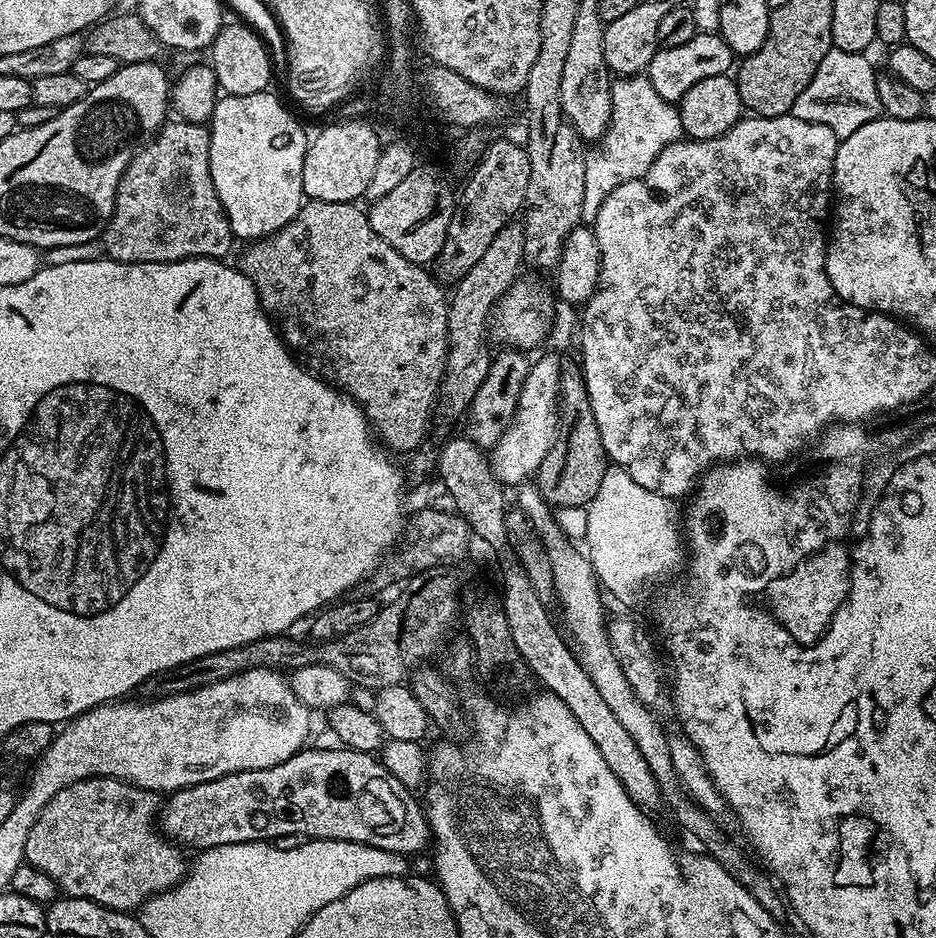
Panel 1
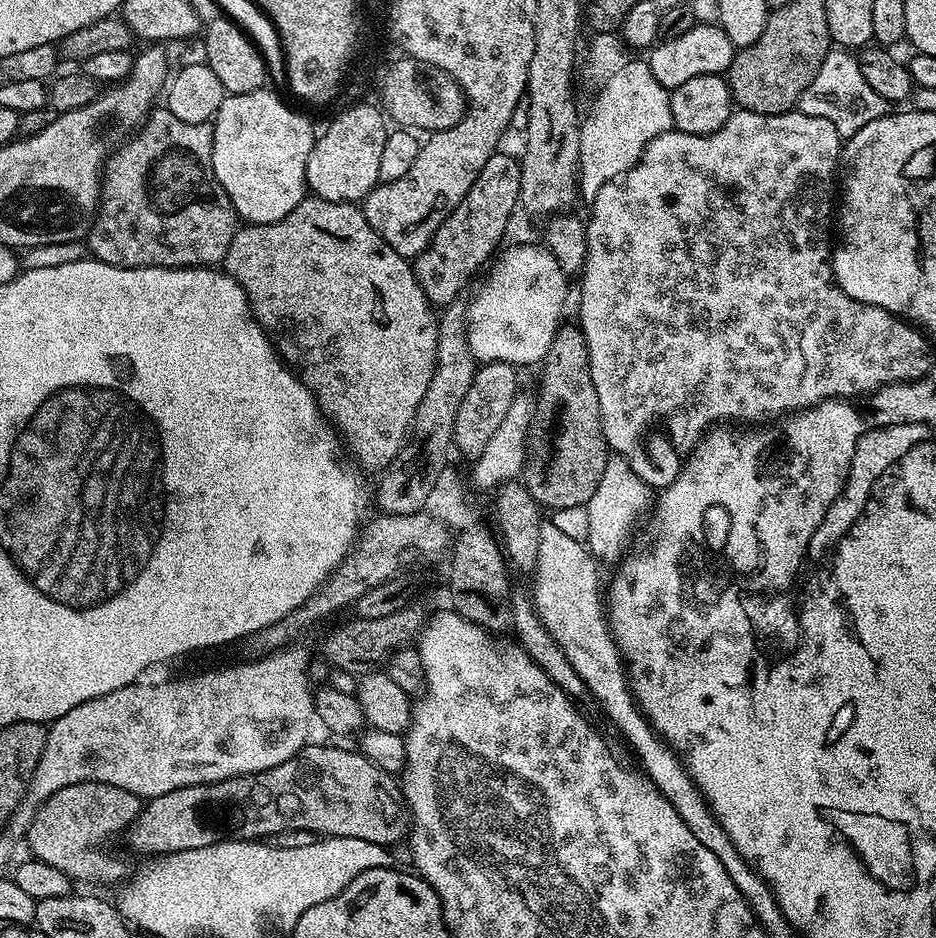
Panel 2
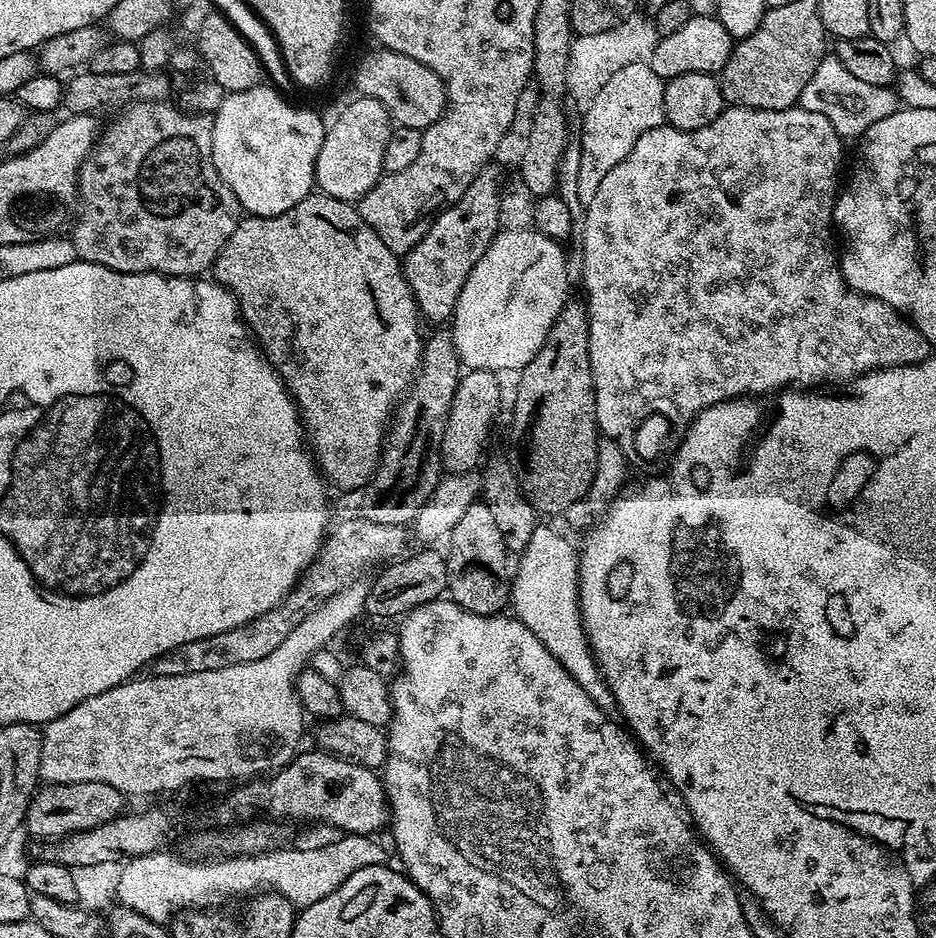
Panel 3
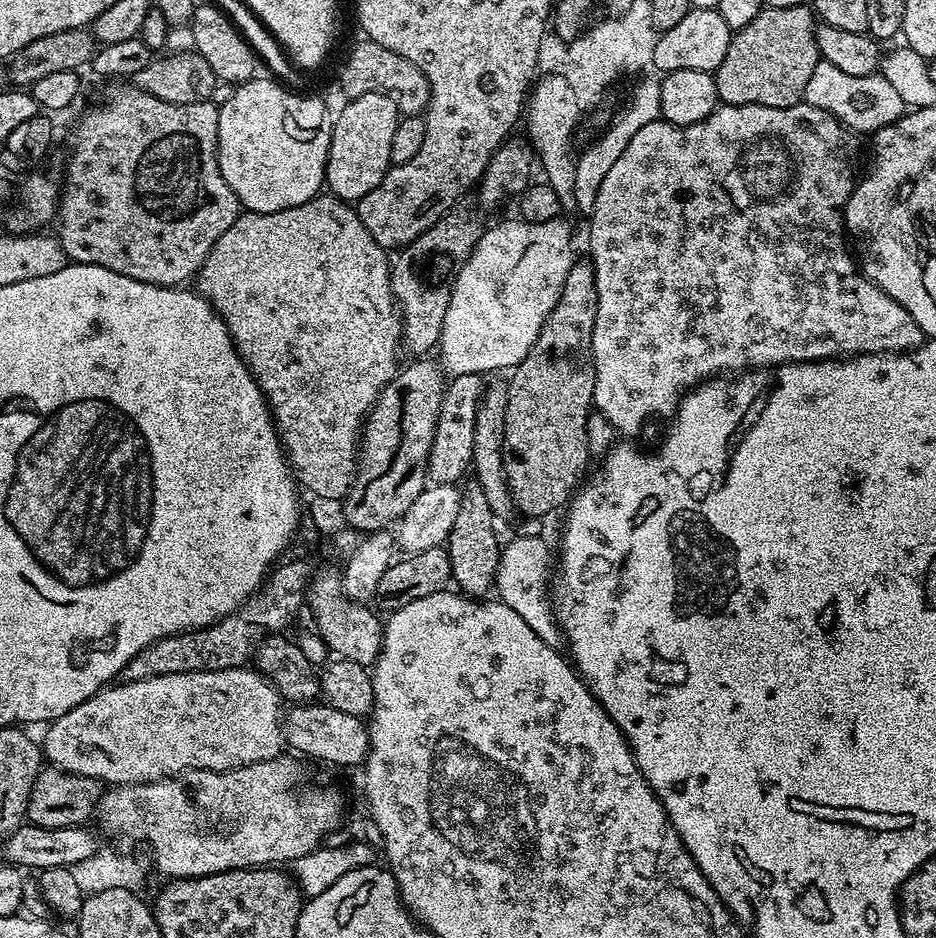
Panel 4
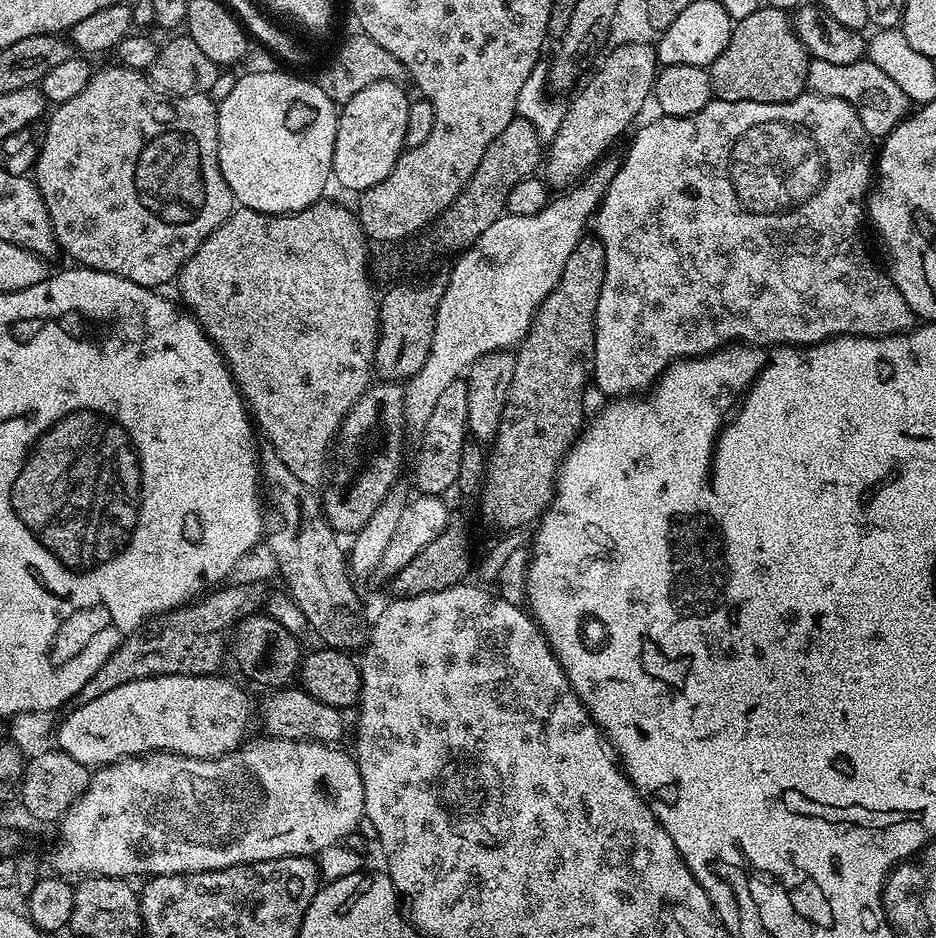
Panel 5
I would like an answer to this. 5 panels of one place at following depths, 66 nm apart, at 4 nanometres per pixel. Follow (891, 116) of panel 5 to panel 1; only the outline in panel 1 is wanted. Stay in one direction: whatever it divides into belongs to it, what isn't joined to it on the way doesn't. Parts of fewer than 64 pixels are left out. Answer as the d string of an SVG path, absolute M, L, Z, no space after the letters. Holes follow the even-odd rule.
M832 48L822 58L822 66L810 78L810 86L798 94L798 102L794 102L791 115L802 118L806 122L818 122L822 126L830 126L837 138L854 134L858 126L866 126L866 122L879 120L882 115L880 95L876 78L877 69L872 69L867 55L858 52L847 52Z

